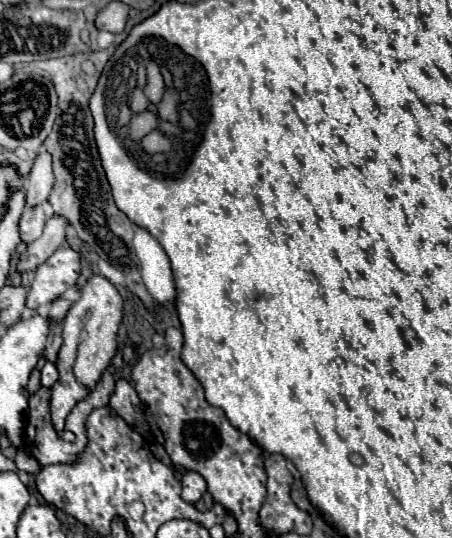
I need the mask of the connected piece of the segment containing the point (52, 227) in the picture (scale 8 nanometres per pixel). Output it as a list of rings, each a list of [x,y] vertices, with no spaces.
[[[52,215],[48,221],[46,221],[46,227],[44,227],[44,233],[30,241],[26,251],[28,251],[28,257],[22,261],[18,261],[18,267],[16,267],[16,275],[22,275],[26,271],[34,271],[38,265],[42,265],[58,247],[62,247],[64,243],[64,235],[66,235],[66,227],[68,227],[68,221],[60,215]]]

